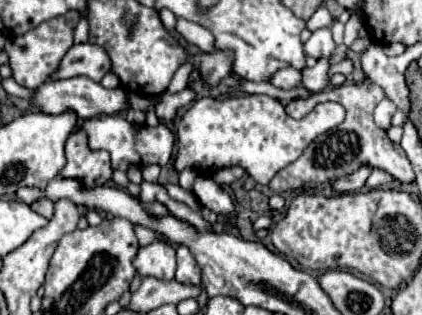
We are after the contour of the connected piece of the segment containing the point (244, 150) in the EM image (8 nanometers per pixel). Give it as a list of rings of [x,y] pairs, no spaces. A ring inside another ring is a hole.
[[[252,94],[252,96],[240,96],[240,98],[224,98],[224,100],[214,100],[214,98],[200,98],[196,100],[180,118],[176,126],[176,138],[178,138],[178,148],[176,148],[176,158],[174,158],[174,170],[182,172],[184,168],[194,168],[202,176],[212,176],[220,168],[234,168],[242,166],[256,182],[268,184],[276,172],[292,164],[310,140],[314,136],[320,136],[322,132],[338,126],[344,120],[344,108],[336,102],[324,102],[318,104],[310,114],[306,114],[300,120],[294,120],[286,114],[284,106],[266,94]]]

